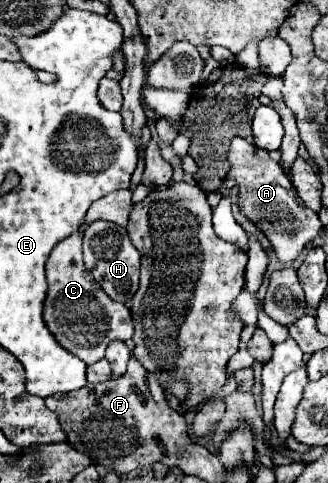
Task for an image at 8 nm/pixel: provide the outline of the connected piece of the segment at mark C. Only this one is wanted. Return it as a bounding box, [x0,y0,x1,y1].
[43,232,133,366]

